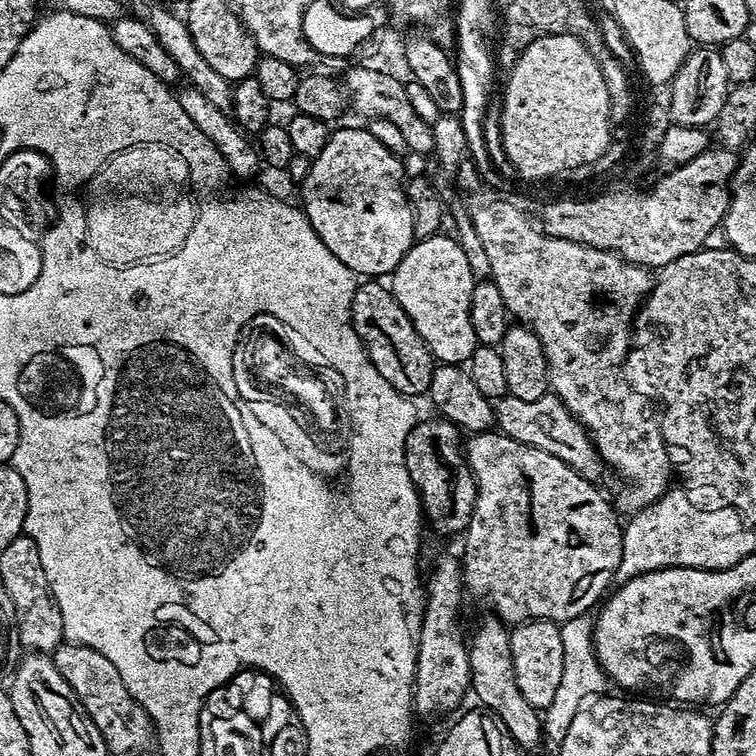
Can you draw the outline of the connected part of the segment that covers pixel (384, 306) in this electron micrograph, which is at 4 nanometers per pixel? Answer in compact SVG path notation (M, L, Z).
M368 278L357 283L352 299L352 325L360 339L361 348L366 350L369 364L374 366L374 370L378 374L382 374L382 378L386 382L390 382L390 386L394 390L398 390L400 395L409 398L423 397L427 393L434 367L433 354L426 346L426 342L422 342L418 330L414 330L406 310L402 310L402 306L394 298L392 289L387 283L376 278Z

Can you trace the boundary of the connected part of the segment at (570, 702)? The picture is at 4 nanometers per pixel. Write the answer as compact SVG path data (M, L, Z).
M585 614L578 618L570 618L560 624L562 634L562 682L554 693L554 702L550 702L548 708L543 709L542 723L544 735L552 742L558 742L566 738L566 730L570 730L570 722L574 722L574 714L586 703L580 696L580 690L586 690L590 694L600 694L605 691L606 677L596 657L596 651L592 645L592 626L594 620L591 615Z

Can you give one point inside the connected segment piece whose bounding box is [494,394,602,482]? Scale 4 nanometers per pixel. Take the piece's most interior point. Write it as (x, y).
(546, 423)

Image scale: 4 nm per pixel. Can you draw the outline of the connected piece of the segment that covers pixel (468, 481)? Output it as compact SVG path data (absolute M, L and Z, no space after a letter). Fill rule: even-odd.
M443 418L421 419L406 434L402 459L408 479L416 485L422 511L436 532L463 533L467 529L474 502L476 480L468 469L468 457L462 447L462 432ZM461 436L461 440L460 440Z

